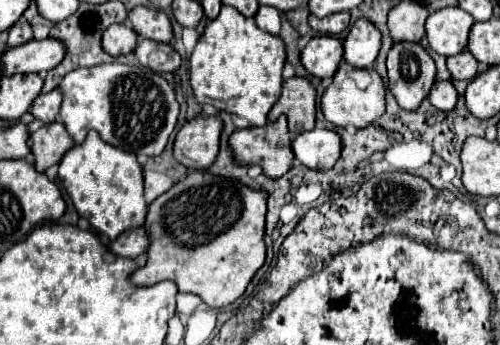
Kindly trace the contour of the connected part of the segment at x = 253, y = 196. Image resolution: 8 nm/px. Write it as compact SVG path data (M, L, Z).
M192 172L148 206L144 224L150 238L146 264L132 272L130 282L134 282L136 286L152 286L164 280L172 280L178 286L178 292L196 294L210 308L228 306L244 294L248 282L264 264L264 216L266 192L252 190L232 178L220 178L206 172Z

